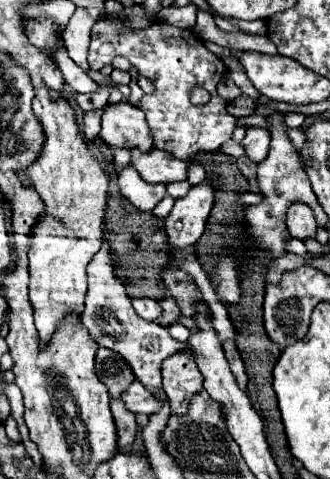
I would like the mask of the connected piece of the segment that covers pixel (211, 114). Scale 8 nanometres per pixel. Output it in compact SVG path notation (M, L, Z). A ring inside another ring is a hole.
M103 18L99 26L101 32L91 34L87 56L91 70L101 70L105 64L111 64L115 56L125 56L139 70L139 74L147 76L155 84L155 94L145 94L137 104L137 108L147 116L155 148L165 150L179 160L187 160L197 152L219 150L219 146L233 136L237 118L227 112L225 100L217 94L217 82L225 76L225 64L209 52L191 30L175 28L165 22L151 22L143 30L119 30L109 18ZM193 86L207 88L211 92L211 104L191 104L189 92Z

